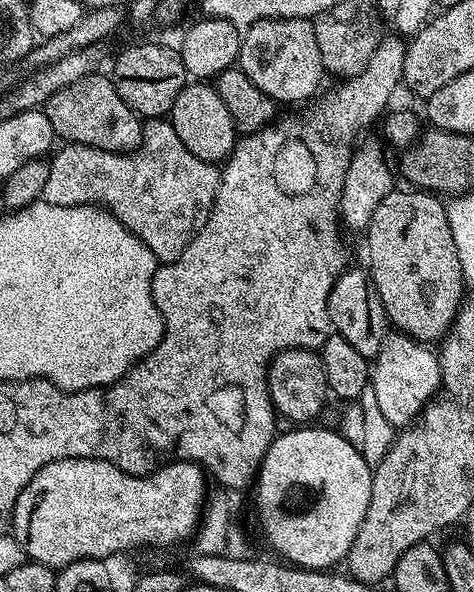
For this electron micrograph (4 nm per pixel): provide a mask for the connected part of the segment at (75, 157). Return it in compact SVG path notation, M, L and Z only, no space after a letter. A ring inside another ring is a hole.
M165 118L146 119L142 124L142 144L129 153L101 151L79 143L71 143L63 148L55 159L49 160L50 172L40 196L41 202L61 207L75 207L81 203L105 207L137 239L148 245L159 264L176 261L208 221L218 192L219 168L192 154L184 141L176 137L176 129L172 129Z

